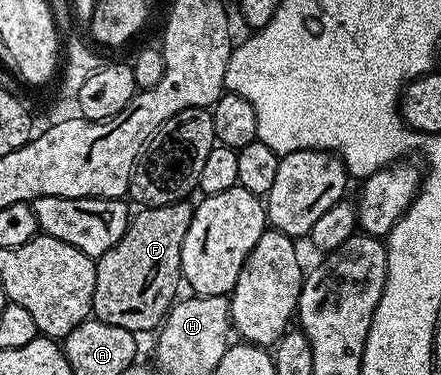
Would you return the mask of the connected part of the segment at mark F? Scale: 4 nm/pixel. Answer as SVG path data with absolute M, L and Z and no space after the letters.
M184 200L165 204L164 206L148 206L138 211L140 214L127 223L125 236L102 254L95 264L95 287L93 288L93 304L91 312L94 317L105 324L113 324L117 328L154 331L167 317L180 293L181 287L181 248L185 244L185 232L189 232L189 224L195 215L192 203Z

